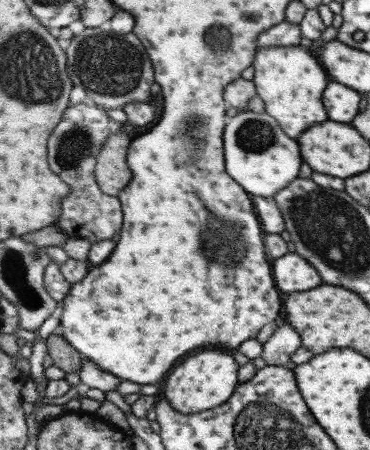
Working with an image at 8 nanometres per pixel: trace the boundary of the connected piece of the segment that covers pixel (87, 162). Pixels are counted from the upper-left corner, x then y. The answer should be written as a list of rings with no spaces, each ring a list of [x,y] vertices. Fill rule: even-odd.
[[[77,104],[65,110],[59,126],[49,138],[49,166],[55,174],[63,178],[63,182],[67,182],[71,187],[71,194],[62,200],[62,211],[55,224],[71,238],[79,236],[95,243],[109,240],[113,234],[121,230],[122,204],[118,197],[104,194],[99,189],[95,178],[95,166],[101,147],[109,136],[120,130],[122,124],[108,117],[105,108]]]

